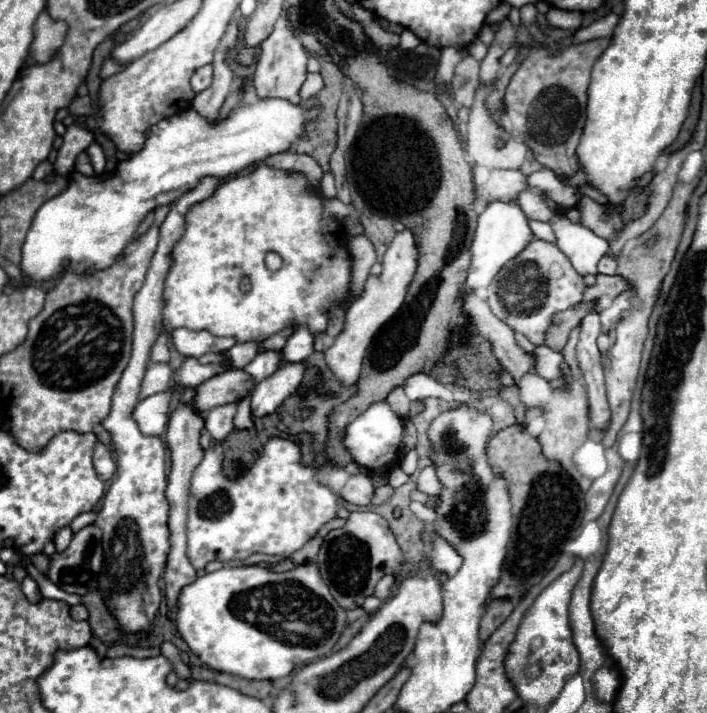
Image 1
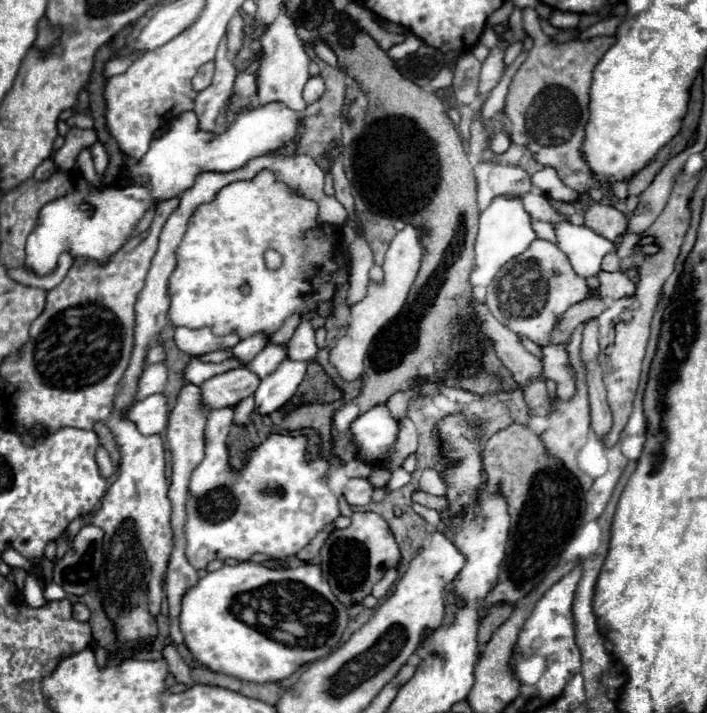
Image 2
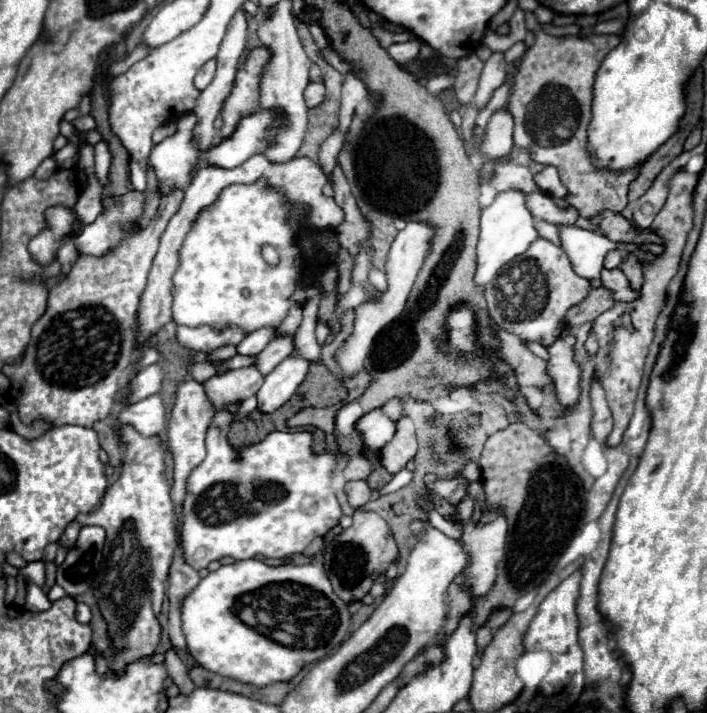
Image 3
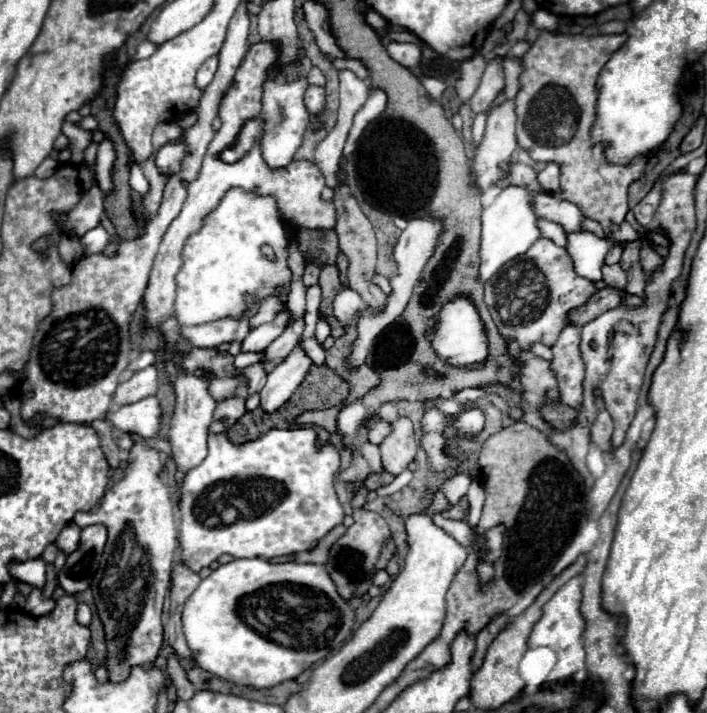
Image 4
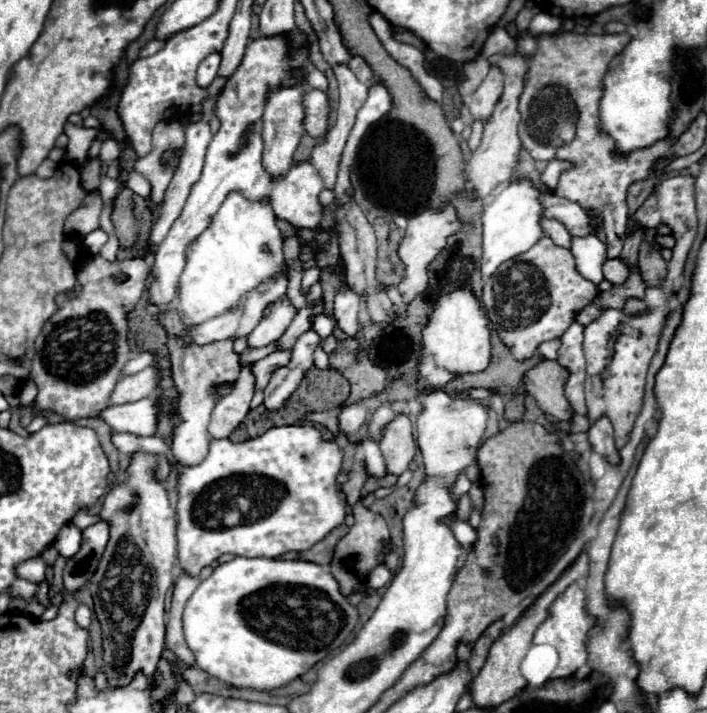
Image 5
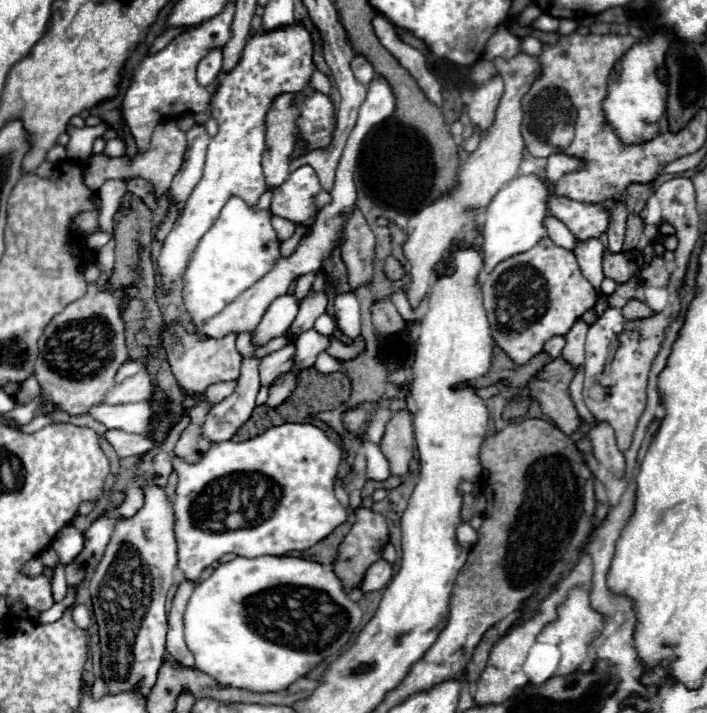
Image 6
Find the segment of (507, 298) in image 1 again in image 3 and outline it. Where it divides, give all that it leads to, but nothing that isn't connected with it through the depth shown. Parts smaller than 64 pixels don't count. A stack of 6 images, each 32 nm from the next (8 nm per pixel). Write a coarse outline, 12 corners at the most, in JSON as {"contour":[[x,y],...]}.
{"contour":[[538,238],[484,290],[500,330],[556,342],[592,284]]}

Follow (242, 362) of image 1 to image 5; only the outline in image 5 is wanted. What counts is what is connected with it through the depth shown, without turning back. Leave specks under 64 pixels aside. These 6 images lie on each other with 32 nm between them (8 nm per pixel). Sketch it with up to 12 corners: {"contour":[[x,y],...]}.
{"contour":[[280,298],[248,336],[250,348],[278,340],[296,316],[290,298]]}

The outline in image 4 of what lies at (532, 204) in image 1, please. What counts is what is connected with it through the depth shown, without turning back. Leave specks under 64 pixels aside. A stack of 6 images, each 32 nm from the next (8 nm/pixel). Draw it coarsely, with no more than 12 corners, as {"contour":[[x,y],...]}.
{"contour":[[550,192],[536,194],[536,214],[562,224],[586,232],[582,210]]}

